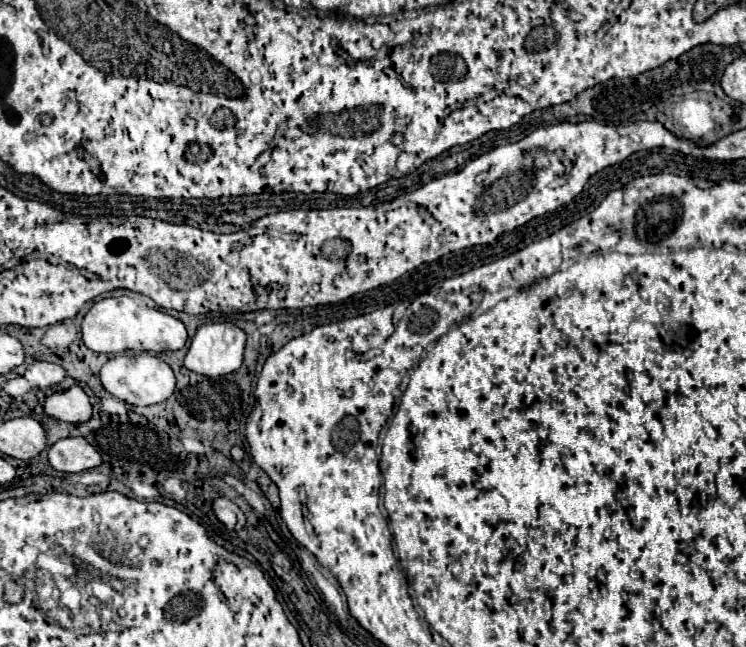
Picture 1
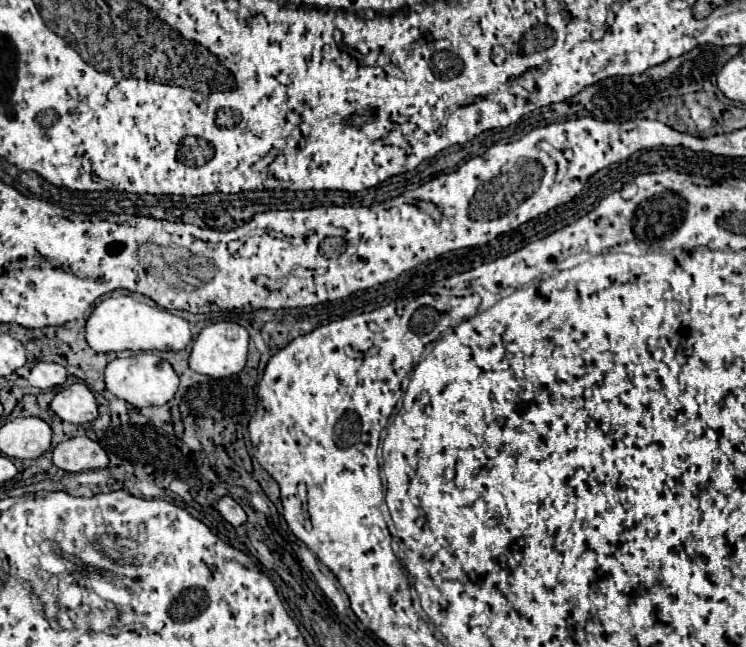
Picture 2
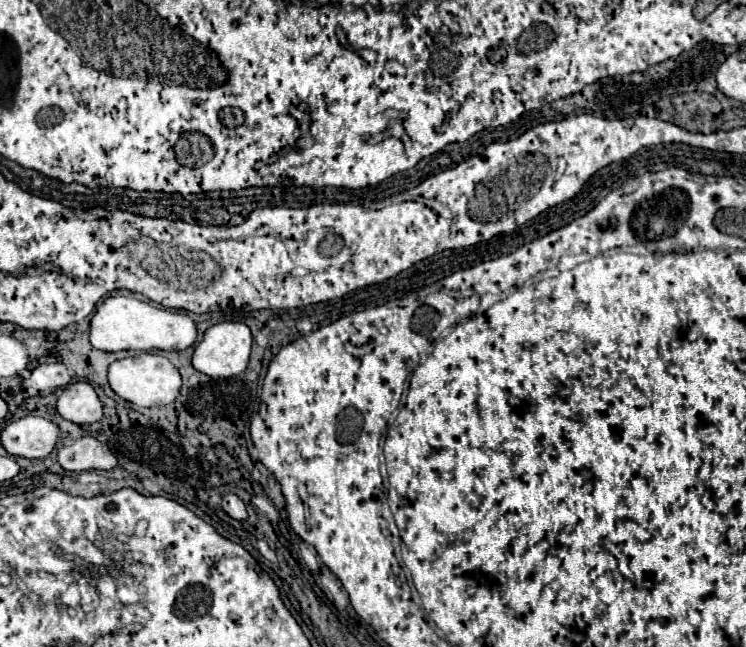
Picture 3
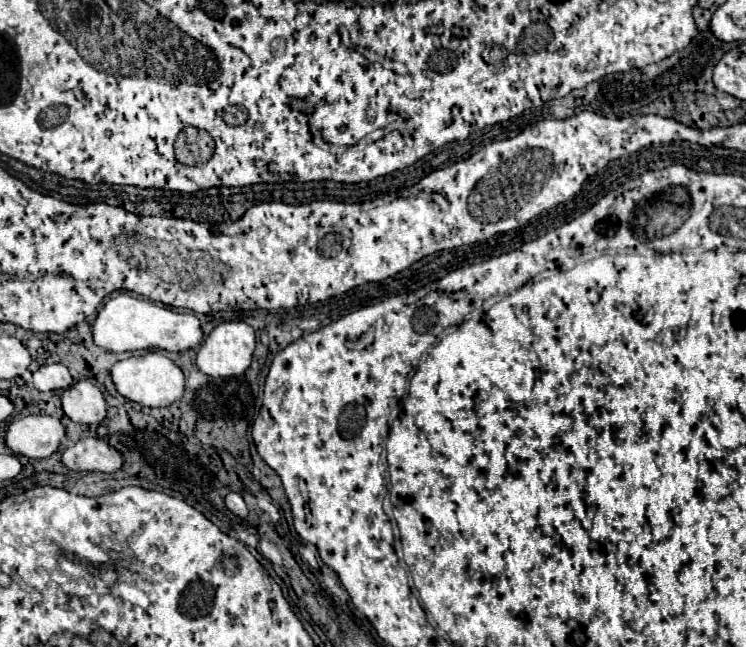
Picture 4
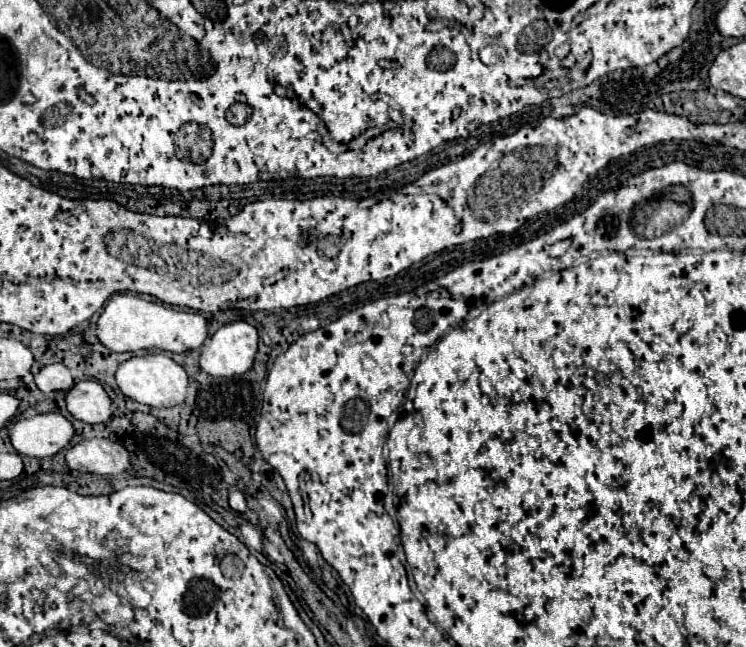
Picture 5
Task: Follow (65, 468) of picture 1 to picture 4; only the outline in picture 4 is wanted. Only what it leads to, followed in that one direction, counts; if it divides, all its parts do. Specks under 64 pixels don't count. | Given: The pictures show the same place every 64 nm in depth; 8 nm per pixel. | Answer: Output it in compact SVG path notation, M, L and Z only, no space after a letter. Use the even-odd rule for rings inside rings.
M84 438L62 452L62 464L70 470L114 474L122 468L122 454L102 438Z

